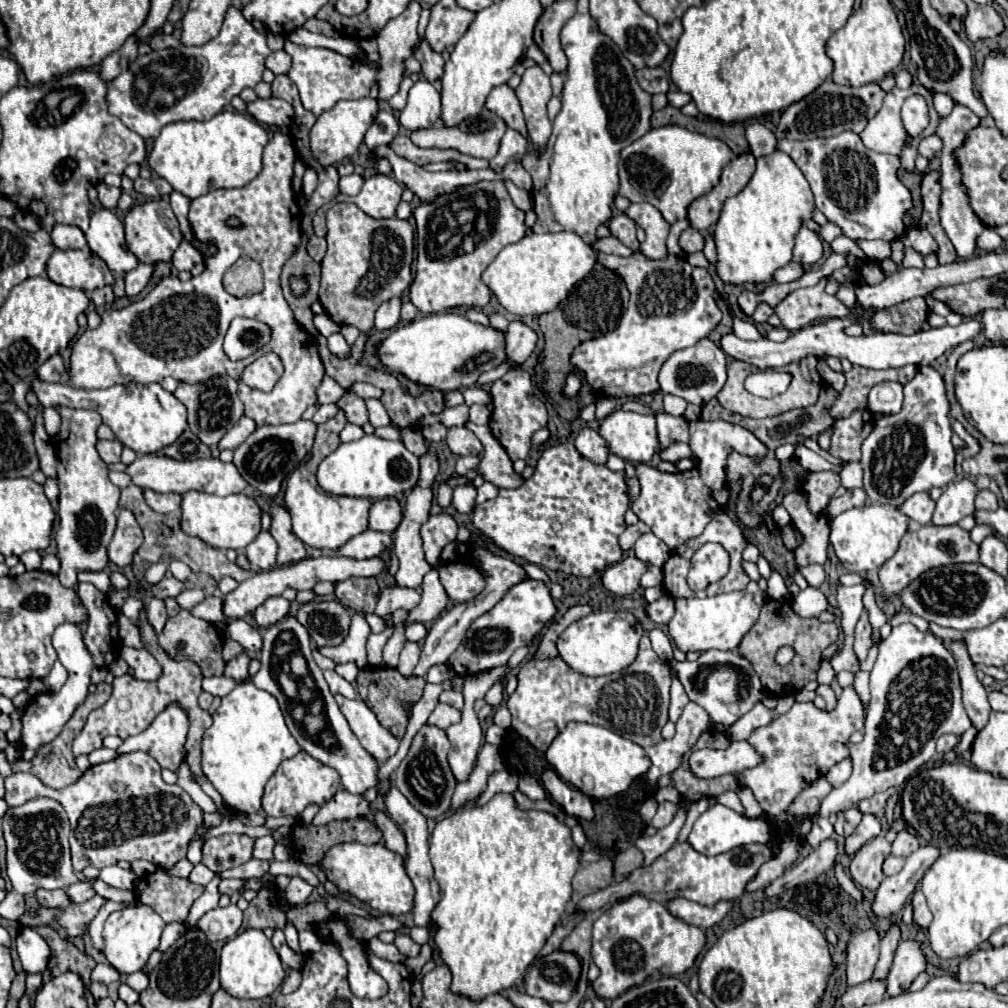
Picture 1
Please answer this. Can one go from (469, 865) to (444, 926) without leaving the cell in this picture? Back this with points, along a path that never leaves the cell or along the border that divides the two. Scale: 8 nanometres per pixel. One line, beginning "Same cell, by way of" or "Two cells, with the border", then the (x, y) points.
Same cell, by way of (456, 904)

